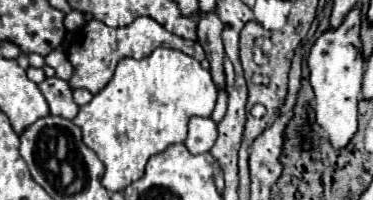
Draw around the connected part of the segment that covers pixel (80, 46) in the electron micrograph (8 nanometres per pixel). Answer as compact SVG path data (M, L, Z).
M141 16L125 28L109 28L99 20L91 20L85 24L85 38L81 34L81 38L75 44L71 44L71 48L69 48L69 62L75 68L73 76L69 80L69 86L71 88L87 88L91 94L97 94L113 78L113 72L115 72L115 66L119 60L123 60L123 58L137 58L137 60L147 58L159 46L181 50L199 62L205 60L205 50L201 48L199 42L191 42L191 40L185 40L185 38L179 38L179 36L167 32L153 18Z

